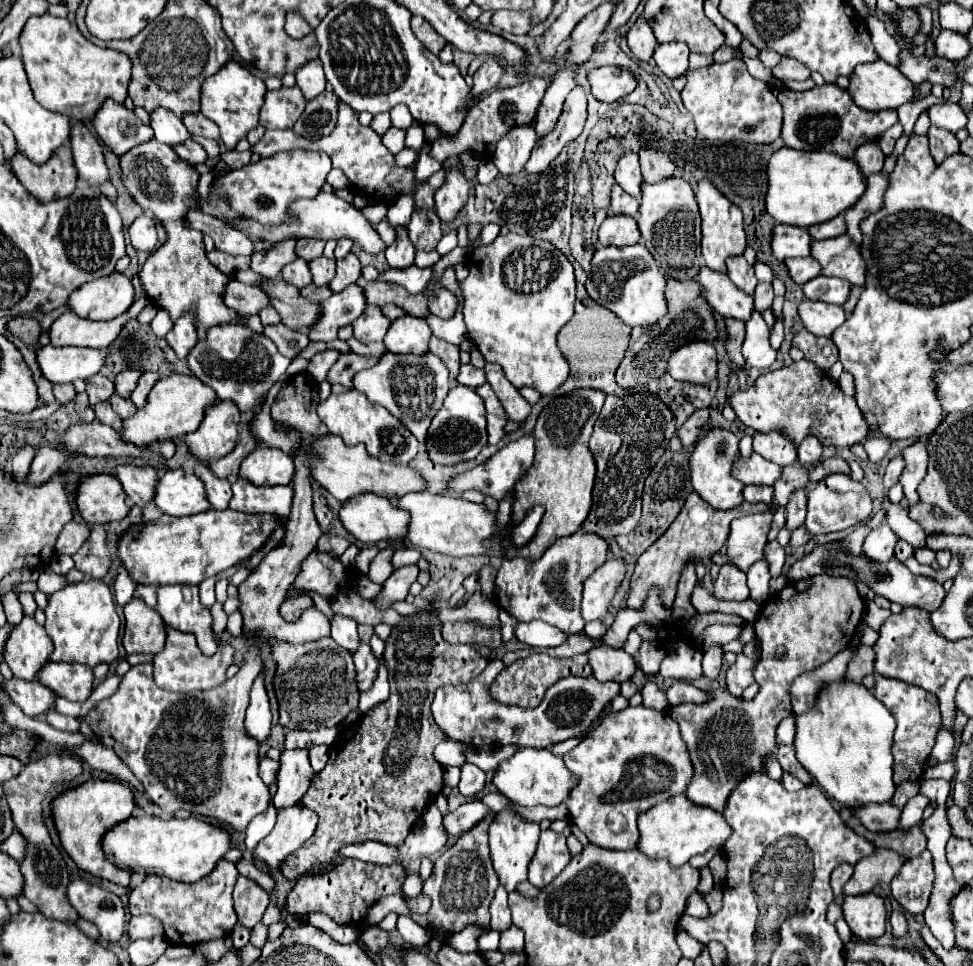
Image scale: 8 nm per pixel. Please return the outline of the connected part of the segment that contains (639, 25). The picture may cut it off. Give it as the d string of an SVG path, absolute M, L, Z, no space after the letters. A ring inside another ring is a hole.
M640 16L636 20L636 24L628 30L626 38L628 38L628 46L630 46L632 54L634 54L634 58L650 62L650 58L652 58L658 42L656 42L656 38L652 34L652 28L648 26L648 22L646 22L644 16Z

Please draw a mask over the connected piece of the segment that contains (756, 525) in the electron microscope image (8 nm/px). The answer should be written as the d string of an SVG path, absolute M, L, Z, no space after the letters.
M774 512L748 514L732 522L728 536L728 558L740 570L746 572L756 560L762 560L772 514Z

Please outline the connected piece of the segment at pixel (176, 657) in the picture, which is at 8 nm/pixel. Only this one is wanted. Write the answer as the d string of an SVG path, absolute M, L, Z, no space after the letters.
M166 628L166 630L168 630L166 646L154 656L154 680L160 688L172 692L192 692L192 690L214 688L226 680L226 668L232 664L232 656L234 656L234 648L228 642L220 644L218 652L208 658L196 646L192 634L178 632L174 628Z

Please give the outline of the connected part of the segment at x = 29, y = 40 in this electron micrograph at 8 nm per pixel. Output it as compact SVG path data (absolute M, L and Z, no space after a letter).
M50 14L28 18L20 34L20 48L34 98L50 112L60 112L74 120L90 120L104 100L124 104L128 98L130 58L124 52L98 48L88 42L66 18L54 18Z

